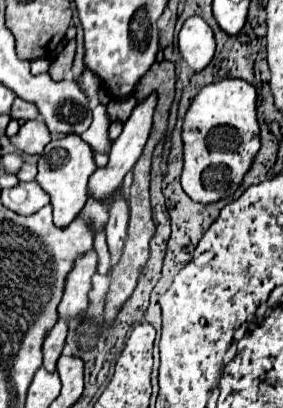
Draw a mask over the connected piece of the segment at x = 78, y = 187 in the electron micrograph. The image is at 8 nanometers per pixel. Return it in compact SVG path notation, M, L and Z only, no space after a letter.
M65 135L61 139L47 143L47 147L39 159L37 183L51 195L55 225L59 225L59 227L69 225L73 221L73 217L83 209L83 205L87 201L87 183L95 169L97 167L93 161L93 149L79 135Z

